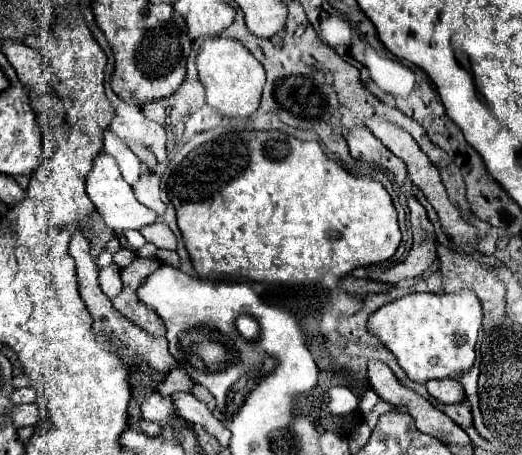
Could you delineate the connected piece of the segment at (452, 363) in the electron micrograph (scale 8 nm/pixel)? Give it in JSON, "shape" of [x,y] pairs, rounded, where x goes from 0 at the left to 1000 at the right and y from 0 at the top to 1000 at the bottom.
{"shape":[[[906,642],[780,646],[707,695],[707,725],[753,774],[776,822],[803,844],[879,831],[910,800],[910,756],[921,721],[921,664]]]}

